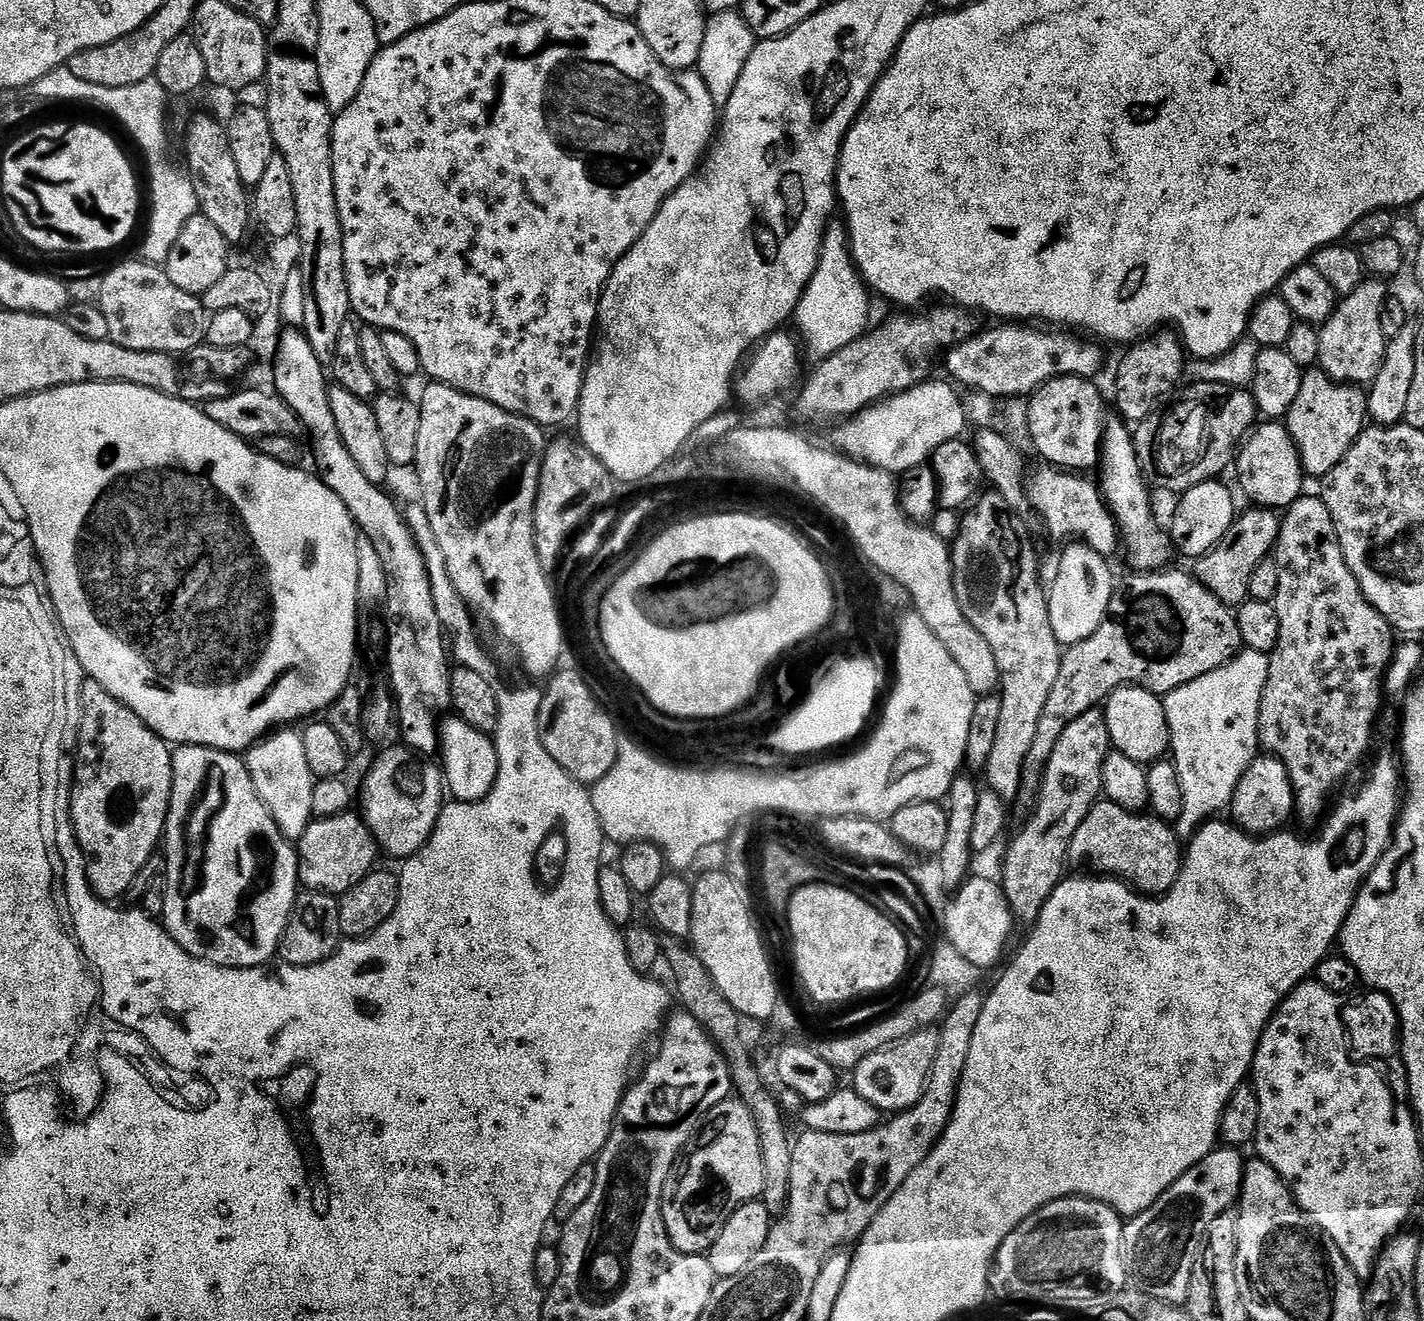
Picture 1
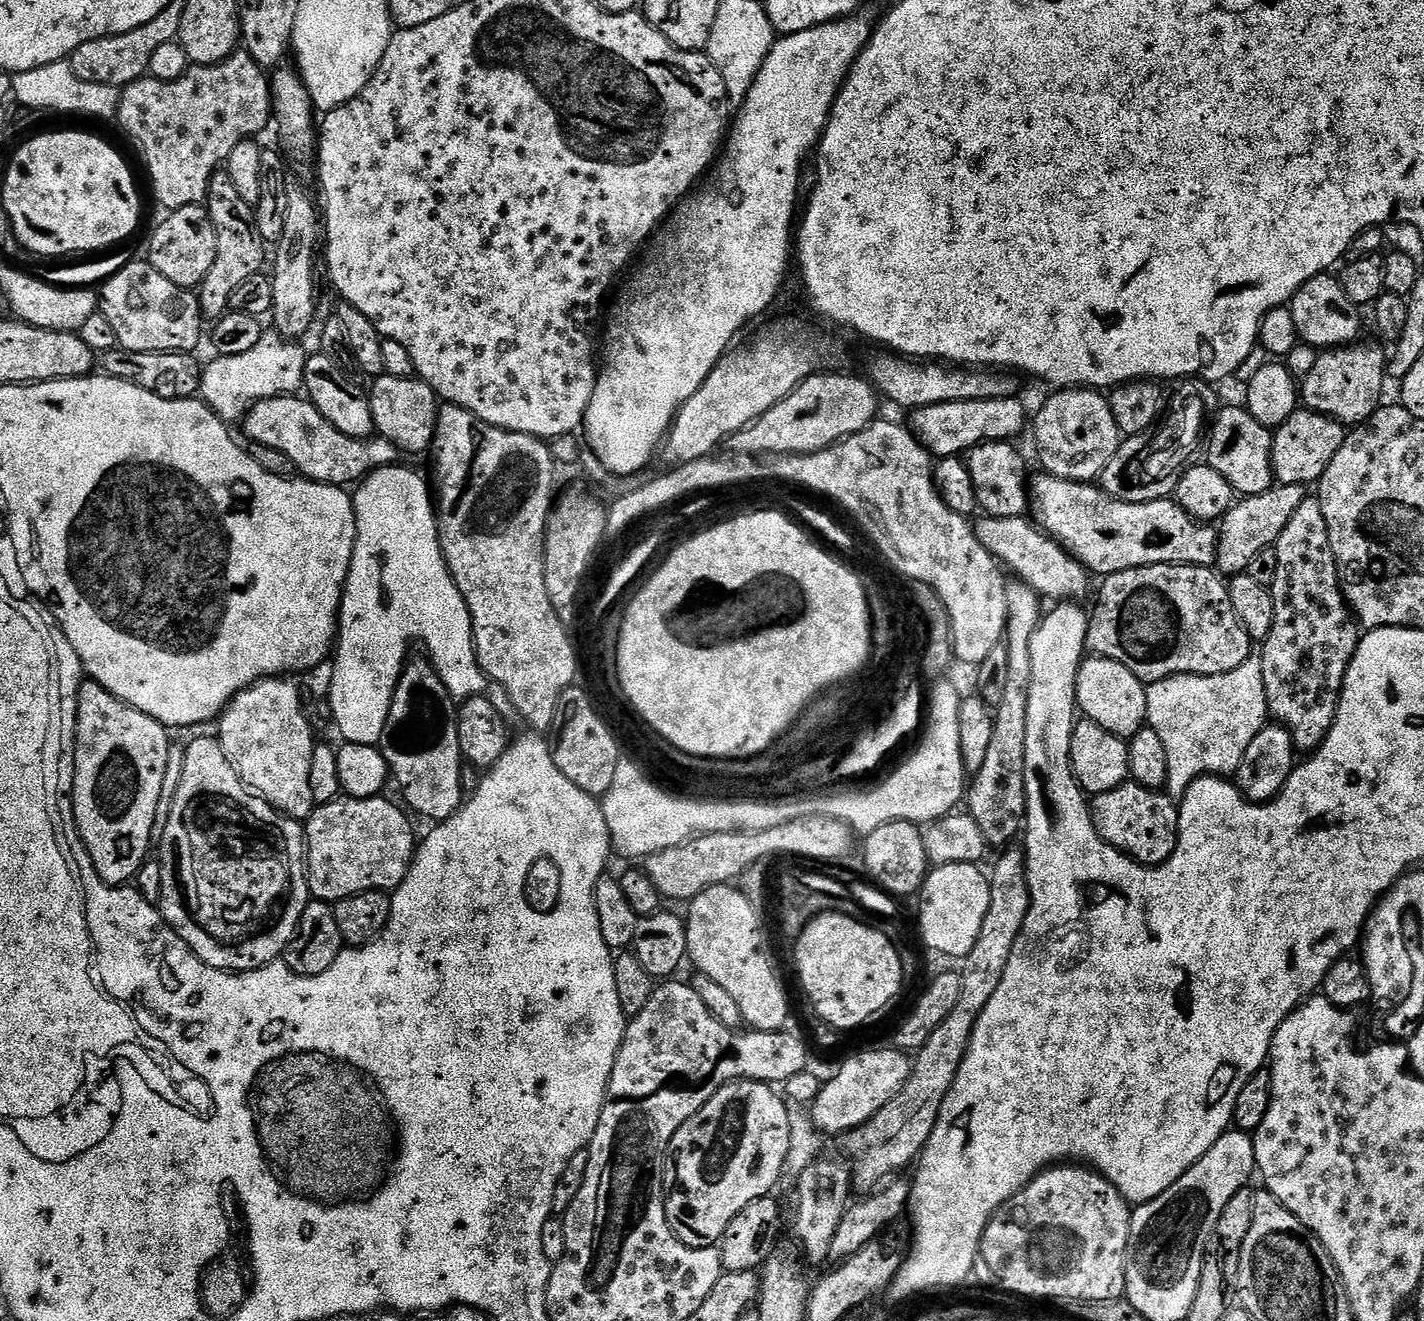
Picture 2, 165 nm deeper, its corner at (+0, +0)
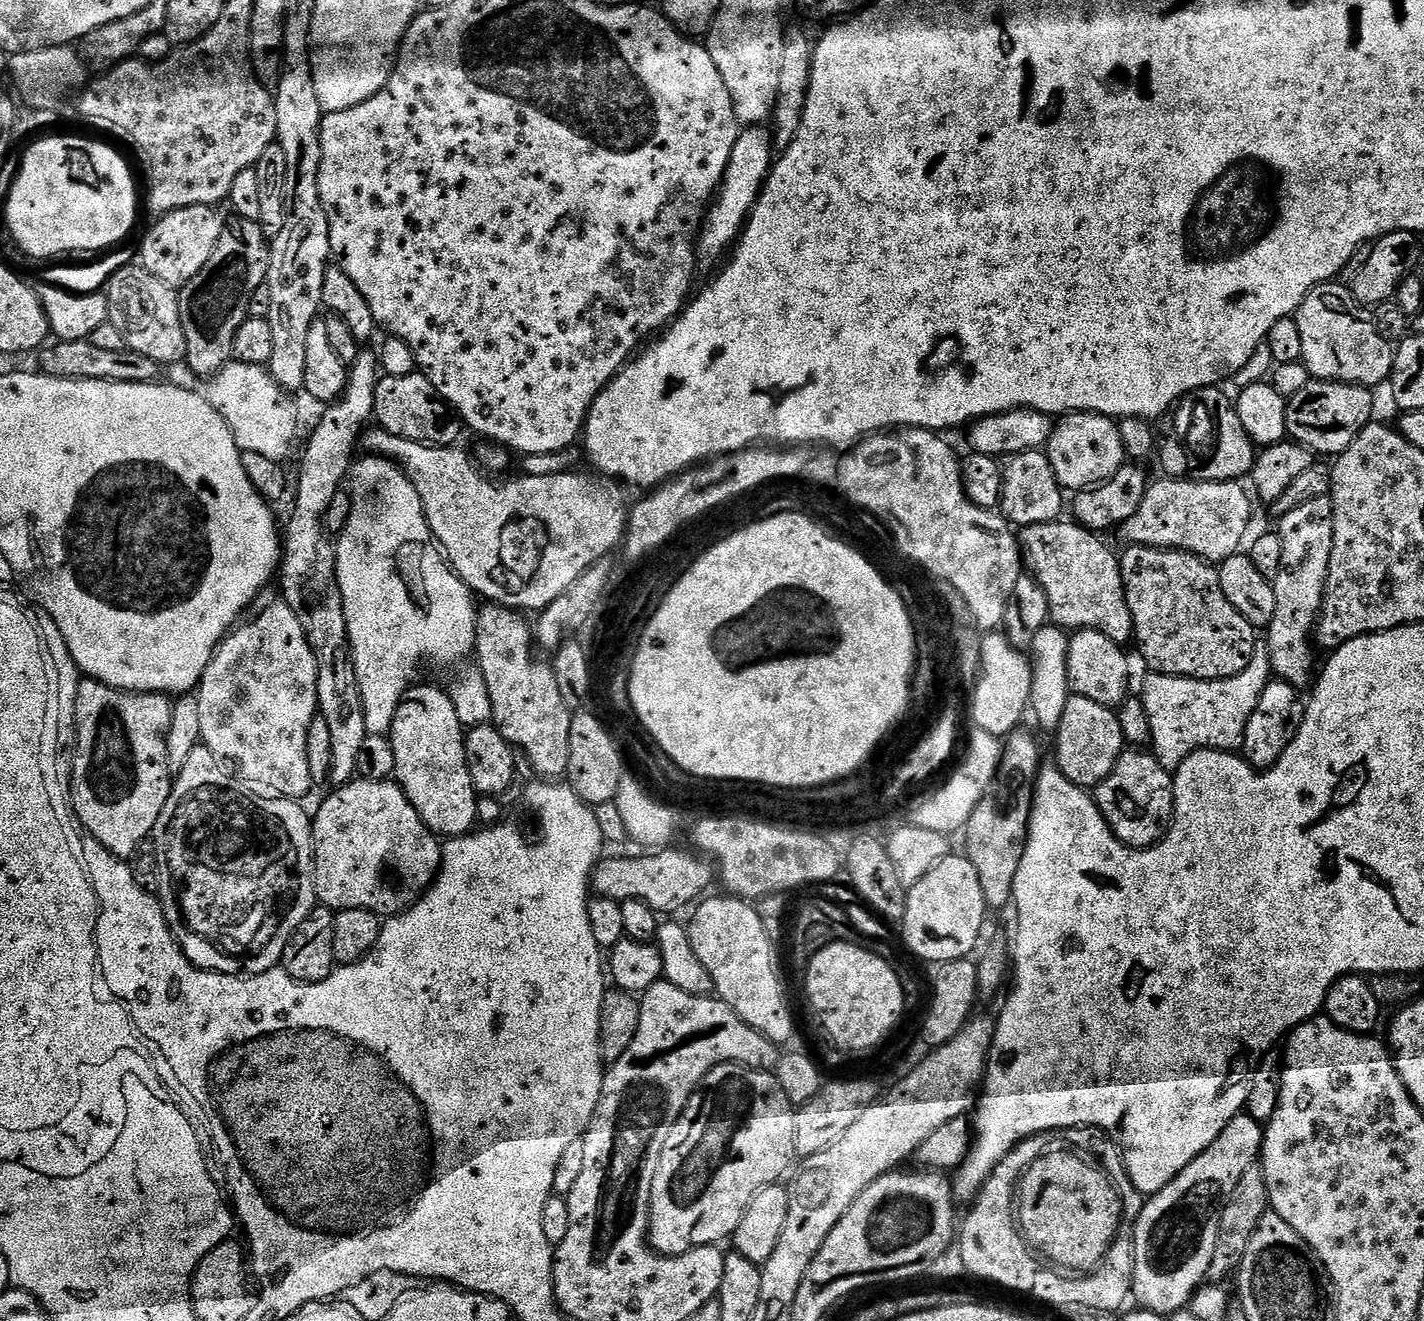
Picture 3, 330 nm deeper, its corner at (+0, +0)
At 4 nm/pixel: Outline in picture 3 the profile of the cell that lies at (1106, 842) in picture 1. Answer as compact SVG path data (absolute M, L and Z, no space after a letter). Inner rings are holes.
M1126 750L1114 762L1114 770L1094 790L1098 810L1110 830L1127 848L1154 848L1172 827L1173 773L1167 772L1155 754L1148 750Z

